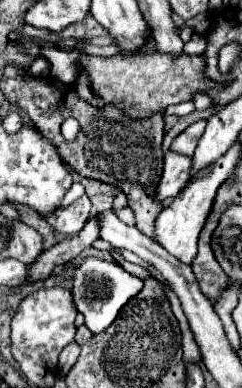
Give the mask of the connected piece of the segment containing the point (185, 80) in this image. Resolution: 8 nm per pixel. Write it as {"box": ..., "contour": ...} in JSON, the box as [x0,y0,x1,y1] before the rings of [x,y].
{"box":[79,53,213,119],"contour":[[[81,53],[79,65],[83,71],[87,71],[91,91],[107,105],[119,107],[131,119],[143,119],[147,115],[163,113],[169,105],[189,101],[193,93],[203,93],[213,85],[211,81],[203,79],[205,63],[201,55],[181,55],[177,59],[171,59],[163,53],[113,57],[95,57]]]}

